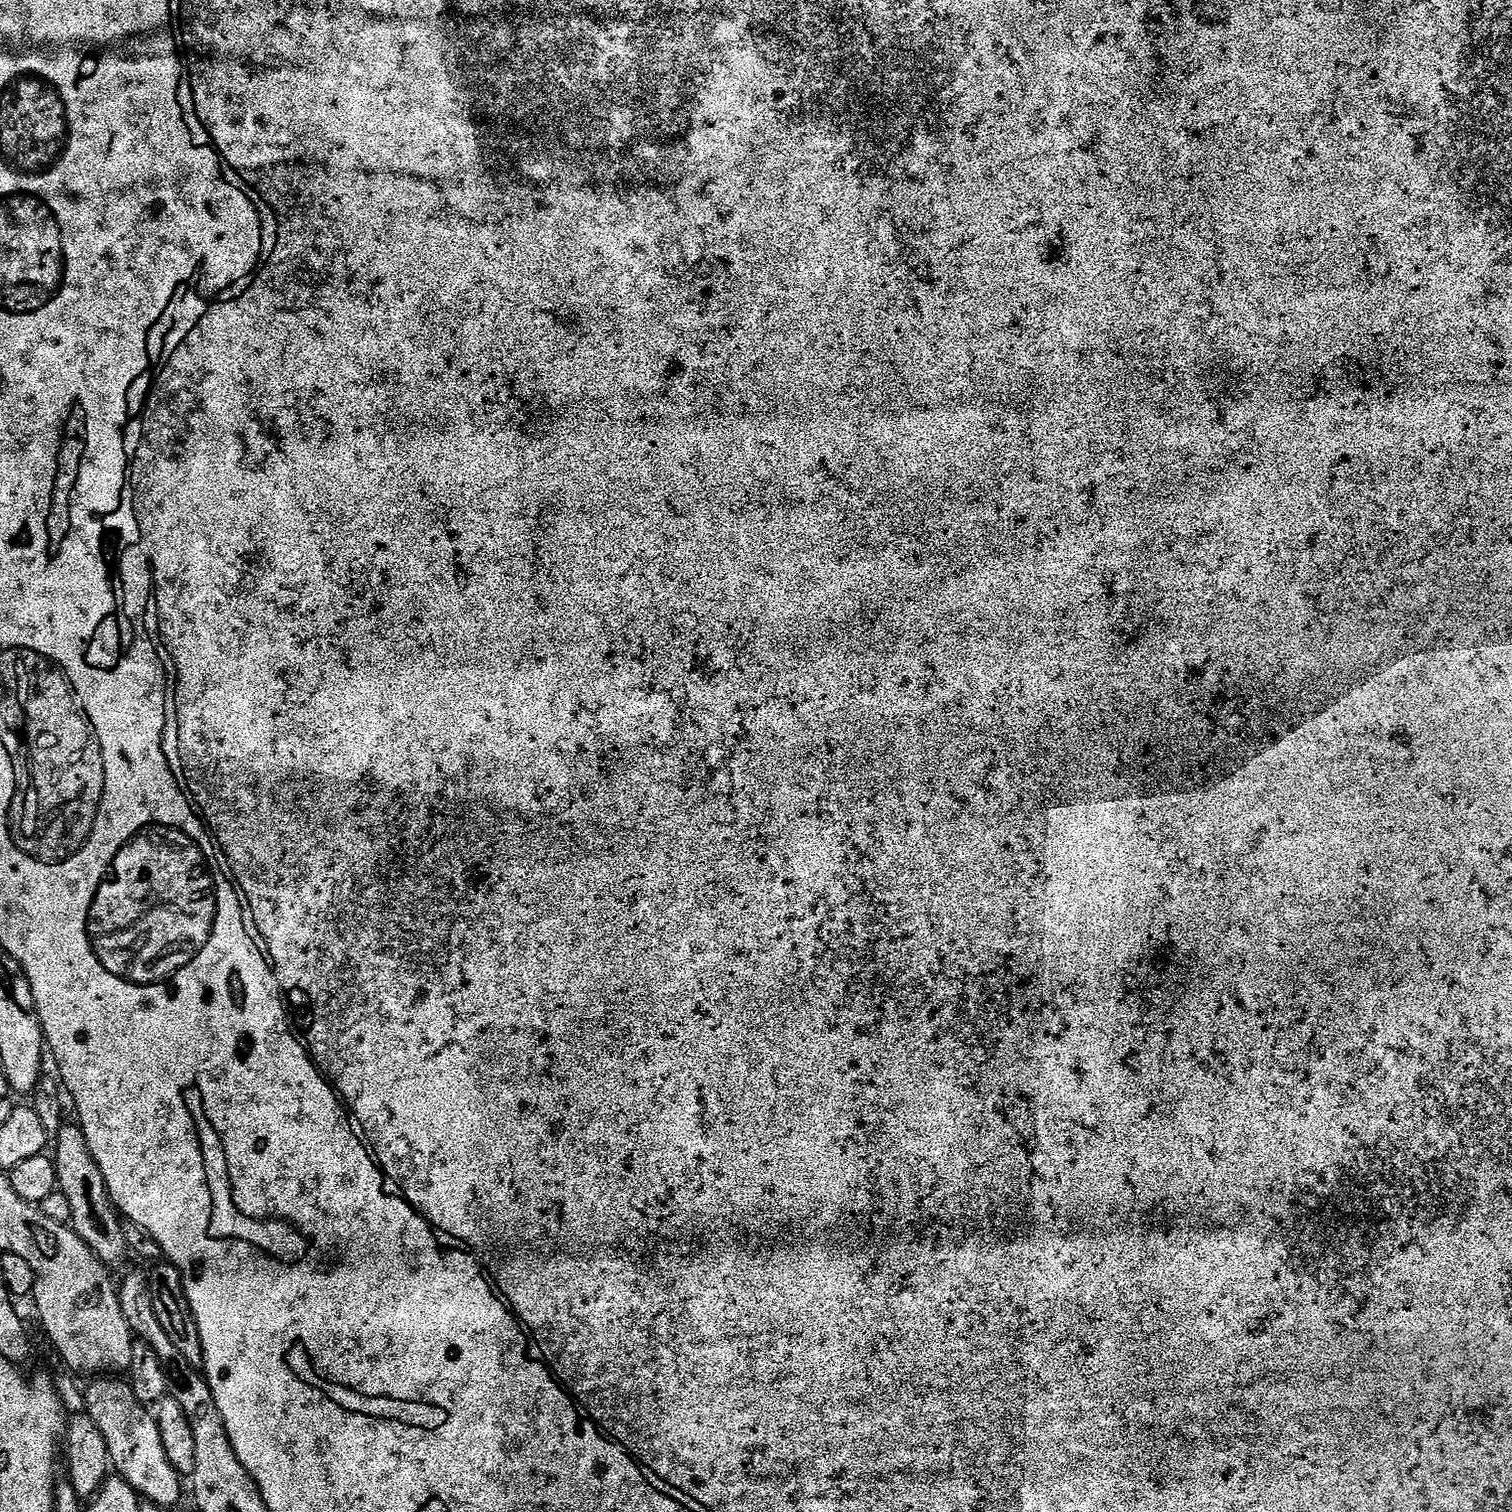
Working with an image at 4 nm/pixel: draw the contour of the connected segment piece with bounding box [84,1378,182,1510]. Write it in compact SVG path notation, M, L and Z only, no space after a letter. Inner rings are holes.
M96 1378L92 1385L87 1385L84 1393L84 1403L86 1405L86 1414L94 1418L98 1430L102 1430L102 1438L106 1438L106 1450L112 1459L111 1467L119 1479L124 1480L141 1497L154 1504L161 1504L166 1510L172 1510L172 1507L180 1500L180 1483L182 1477L180 1473L170 1466L166 1458L166 1450L162 1446L162 1434L158 1430L158 1422L155 1415L144 1405L138 1402L134 1394L131 1383L124 1378Z

